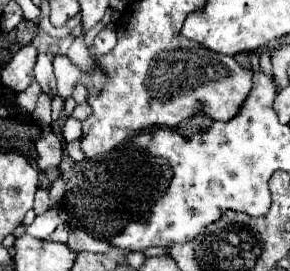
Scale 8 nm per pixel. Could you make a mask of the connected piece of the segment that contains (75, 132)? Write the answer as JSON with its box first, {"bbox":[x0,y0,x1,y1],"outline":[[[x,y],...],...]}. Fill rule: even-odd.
{"bbox":[63,118,83,142],"outline":[[[69,118],[69,120],[65,122],[65,126],[63,126],[63,138],[65,138],[67,142],[71,142],[71,140],[81,140],[81,136],[83,136],[81,122],[75,120],[75,118]]]}

